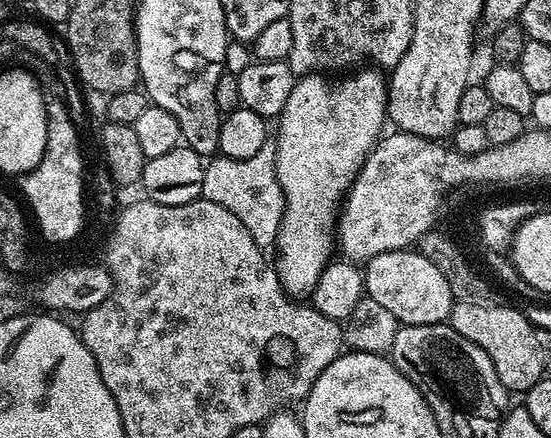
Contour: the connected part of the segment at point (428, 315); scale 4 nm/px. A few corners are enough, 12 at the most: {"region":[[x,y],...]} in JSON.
{"region":[[421,250],[365,260],[365,294],[399,324],[445,323],[456,302]]}

